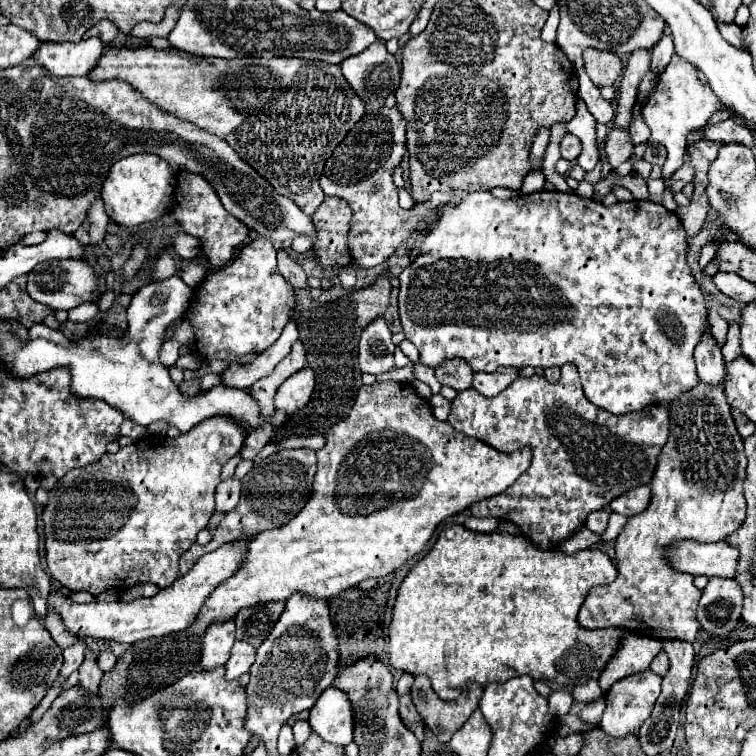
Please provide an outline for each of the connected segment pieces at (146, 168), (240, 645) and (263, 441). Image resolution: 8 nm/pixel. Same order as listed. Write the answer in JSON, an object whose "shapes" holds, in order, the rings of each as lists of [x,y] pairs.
{"shapes":[[[[134,154],[112,164],[106,180],[102,182],[102,200],[106,214],[122,226],[140,226],[158,220],[170,212],[174,198],[174,170],[156,154]]],[[[236,642],[230,654],[230,660],[224,664],[226,668],[226,678],[228,680],[238,680],[242,674],[250,670],[256,658],[256,648],[250,646],[248,642]]],[[[266,424],[262,426],[262,430],[256,430],[254,434],[248,434],[246,440],[244,440],[244,446],[242,446],[242,450],[240,450],[242,458],[254,460],[256,454],[270,442],[270,436],[272,436],[272,430],[270,430],[270,426],[266,426]]]]}

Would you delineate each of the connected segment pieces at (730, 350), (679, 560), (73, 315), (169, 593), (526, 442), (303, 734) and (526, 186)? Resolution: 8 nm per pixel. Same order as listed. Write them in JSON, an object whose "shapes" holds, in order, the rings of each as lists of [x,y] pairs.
{"shapes":[[[[736,324],[728,326],[728,338],[726,338],[726,344],[722,346],[722,354],[724,354],[726,362],[732,362],[732,360],[742,356],[742,350],[740,350],[740,328]]],[[[684,540],[680,546],[676,544],[672,550],[668,550],[668,558],[676,570],[688,572],[692,576],[734,578],[740,550],[728,542],[698,544],[694,540]]],[[[86,302],[86,304],[80,304],[72,310],[68,310],[68,320],[72,322],[88,322],[90,318],[94,318],[98,312],[98,306],[92,304],[92,302]]],[[[242,538],[234,544],[220,546],[218,550],[204,554],[188,574],[180,576],[174,584],[160,590],[152,598],[138,598],[130,604],[120,602],[120,600],[78,604],[78,602],[72,602],[62,592],[50,592],[48,610],[60,614],[66,630],[78,638],[96,638],[96,640],[114,640],[120,644],[134,644],[138,640],[162,638],[172,632],[186,630],[196,620],[200,606],[206,602],[206,598],[212,594],[212,590],[220,582],[228,580],[240,568],[246,542],[248,542],[248,538]]],[[[566,364],[562,368],[562,378],[558,384],[550,384],[544,376],[518,376],[506,390],[502,390],[494,398],[486,398],[478,394],[474,388],[462,390],[452,400],[452,412],[448,422],[454,430],[478,438],[506,454],[522,446],[532,448],[534,458],[530,468],[506,492],[488,500],[474,502],[470,506],[470,512],[476,518],[494,516],[514,522],[522,530],[522,534],[542,550],[560,548],[560,544],[564,544],[572,534],[576,534],[584,526],[590,512],[606,508],[614,498],[626,494],[634,486],[650,484],[660,450],[664,448],[670,430],[670,418],[664,406],[648,406],[636,414],[622,416],[608,414],[608,410],[594,406],[584,396],[578,370],[574,364]]],[[[298,720],[294,726],[292,726],[292,730],[294,730],[294,740],[298,740],[298,744],[302,744],[300,740],[306,740],[308,736],[310,736],[310,724],[306,722],[306,720]]],[[[538,170],[538,172],[532,172],[532,174],[528,174],[526,178],[524,178],[524,182],[522,182],[522,188],[520,188],[520,192],[522,194],[534,194],[534,192],[540,192],[542,190],[542,186],[544,186],[544,174]]]]}

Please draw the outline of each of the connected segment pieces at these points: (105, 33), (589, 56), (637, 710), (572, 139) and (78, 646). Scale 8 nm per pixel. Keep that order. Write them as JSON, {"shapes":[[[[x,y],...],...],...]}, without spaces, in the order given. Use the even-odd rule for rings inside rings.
{"shapes":[[[[100,20],[100,22],[96,22],[96,24],[84,34],[84,38],[96,36],[96,38],[100,38],[104,44],[110,44],[110,42],[116,38],[116,34],[118,34],[116,24],[108,22],[108,20]]],[[[588,48],[584,50],[584,68],[596,86],[612,86],[618,80],[624,64],[612,52]]],[[[644,670],[638,674],[630,674],[613,684],[606,694],[606,710],[602,714],[600,728],[606,730],[612,738],[624,738],[628,734],[638,734],[640,726],[650,716],[656,698],[660,696],[660,682],[662,678],[658,674],[652,674],[652,670]]],[[[566,134],[566,136],[562,138],[562,142],[560,142],[560,152],[562,152],[562,158],[566,158],[568,162],[574,162],[574,160],[578,158],[580,150],[582,150],[582,142],[580,142],[576,136]]],[[[78,640],[78,642],[74,642],[70,648],[64,650],[64,664],[62,664],[62,670],[60,670],[60,676],[62,676],[62,678],[70,676],[74,670],[80,668],[80,664],[84,662],[86,648],[88,648],[88,644],[86,644],[84,640]]]]}

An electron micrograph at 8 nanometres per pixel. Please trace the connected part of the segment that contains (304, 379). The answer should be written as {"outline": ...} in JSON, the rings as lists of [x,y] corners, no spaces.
{"outline":[[[302,368],[300,372],[292,374],[288,380],[282,382],[274,396],[274,406],[284,410],[286,414],[294,414],[302,410],[314,390],[314,372],[310,368]]]}

